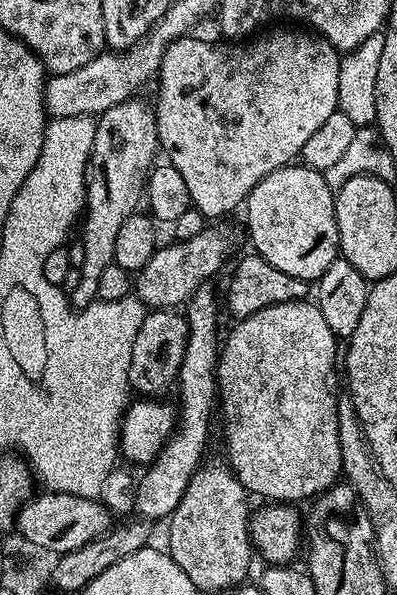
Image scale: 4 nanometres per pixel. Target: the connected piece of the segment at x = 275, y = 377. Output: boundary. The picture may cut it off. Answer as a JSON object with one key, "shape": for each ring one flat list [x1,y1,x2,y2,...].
{"shape":[[309,299,280,302,276,306,264,306,264,310,256,310,248,318,237,321,230,333,225,333,224,343,218,354,218,400,220,401,220,416,222,412,222,436,226,439,225,463,234,471,234,477,247,490,251,497,263,496,266,502,298,502,317,498,323,492,339,483,342,476,340,462,340,434,338,433,338,397,340,395,340,340,335,336,324,320,317,303]]}

